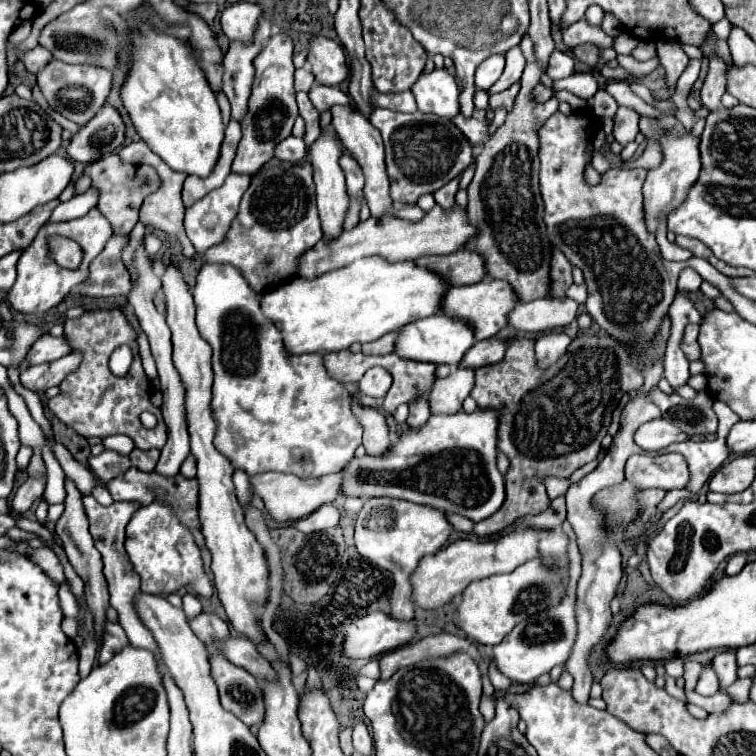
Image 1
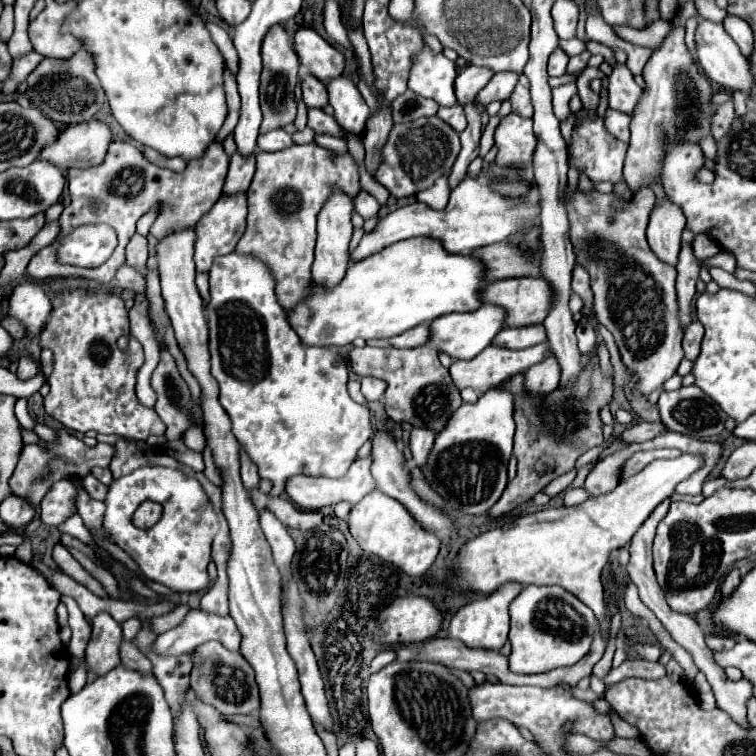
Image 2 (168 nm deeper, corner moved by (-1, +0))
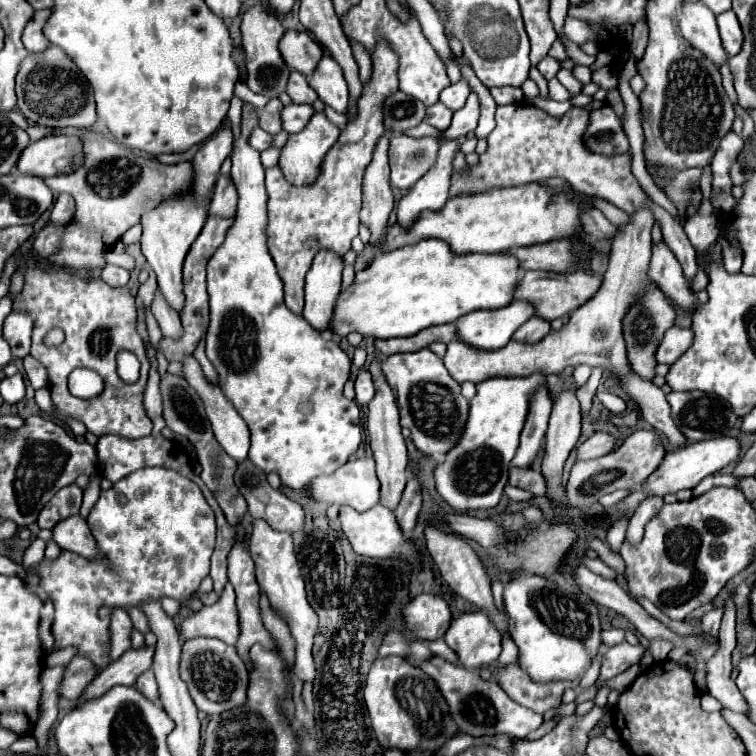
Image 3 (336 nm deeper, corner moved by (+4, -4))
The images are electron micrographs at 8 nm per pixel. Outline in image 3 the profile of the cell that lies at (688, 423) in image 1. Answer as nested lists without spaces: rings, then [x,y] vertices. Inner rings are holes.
[[[672,391],[666,395],[666,399],[672,407],[672,417],[676,425],[690,441],[728,435],[738,423],[732,407],[728,407],[728,403],[724,403],[724,399],[720,397],[716,401],[716,395],[708,395],[704,391]]]

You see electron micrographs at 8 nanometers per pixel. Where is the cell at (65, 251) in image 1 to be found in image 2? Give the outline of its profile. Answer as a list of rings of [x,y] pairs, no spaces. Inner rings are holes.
[[[113,141],[107,157],[101,165],[91,169],[69,169],[67,173],[67,185],[71,193],[71,205],[65,207],[61,213],[61,229],[63,233],[69,231],[69,227],[79,227],[85,223],[107,223],[117,231],[119,245],[115,253],[97,268],[73,267],[73,265],[61,265],[55,259],[55,245],[49,245],[41,249],[27,267],[27,275],[33,279],[49,279],[49,277],[81,277],[81,279],[97,279],[101,283],[111,281],[117,273],[117,269],[125,261],[125,245],[135,233],[135,223],[143,213],[147,213],[155,203],[163,201],[163,211],[157,219],[157,237],[171,235],[175,231],[189,231],[195,227],[201,215],[209,211],[209,207],[221,197],[223,183],[227,177],[229,167],[229,155],[225,153],[223,143],[211,143],[209,149],[201,159],[193,159],[187,163],[187,169],[183,173],[173,173],[169,169],[159,169],[153,163],[147,163],[137,147],[123,141]]]

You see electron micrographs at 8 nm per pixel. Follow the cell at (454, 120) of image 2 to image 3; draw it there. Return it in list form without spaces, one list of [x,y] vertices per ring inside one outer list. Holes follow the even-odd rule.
[[[436,103],[432,107],[426,107],[426,117],[424,121],[432,127],[436,127],[438,131],[444,131],[450,127],[452,121],[452,111],[448,107],[444,107],[442,103]]]

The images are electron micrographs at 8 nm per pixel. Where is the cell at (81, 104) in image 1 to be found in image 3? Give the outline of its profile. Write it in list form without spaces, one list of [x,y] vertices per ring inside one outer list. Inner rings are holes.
[[[60,47],[30,53],[16,75],[16,97],[20,113],[36,125],[46,127],[92,127],[96,123],[94,93],[84,73],[66,57]]]

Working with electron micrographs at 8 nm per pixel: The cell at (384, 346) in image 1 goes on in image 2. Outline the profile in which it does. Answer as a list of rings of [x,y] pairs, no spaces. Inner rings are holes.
[[[419,325],[413,327],[401,335],[395,335],[391,339],[387,339],[387,345],[391,347],[419,347],[423,343],[427,343],[429,339],[429,325]]]

